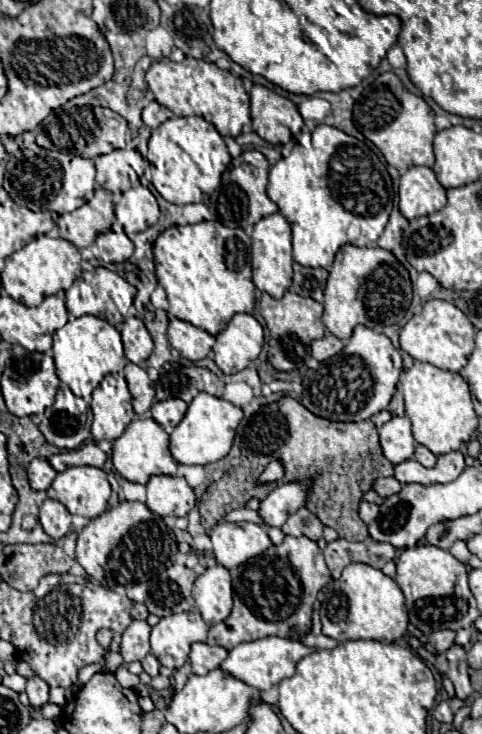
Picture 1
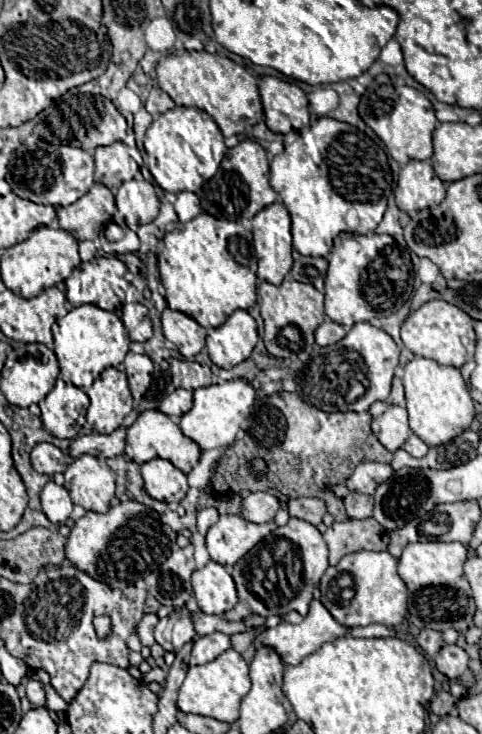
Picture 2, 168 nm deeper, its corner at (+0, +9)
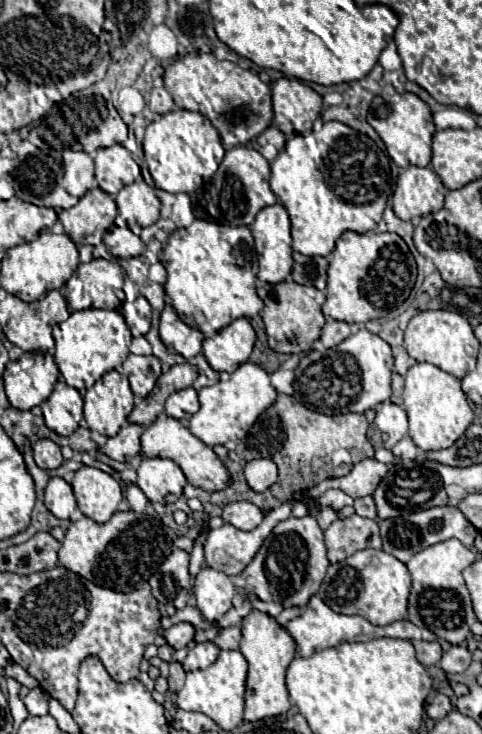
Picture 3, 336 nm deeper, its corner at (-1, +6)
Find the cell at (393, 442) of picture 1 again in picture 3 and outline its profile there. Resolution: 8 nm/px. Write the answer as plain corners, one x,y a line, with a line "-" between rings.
384,401
376,407
376,419
370,423
368,439
374,447
392,449
408,433
406,411
392,401

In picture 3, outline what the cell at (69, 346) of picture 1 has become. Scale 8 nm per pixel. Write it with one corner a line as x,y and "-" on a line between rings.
84,309
72,313
66,321
52,328
55,341
54,361
61,375
70,387
76,387
84,393
98,377
108,373
110,369
120,369
124,359
128,357
128,347
132,341
132,333
118,311
104,309

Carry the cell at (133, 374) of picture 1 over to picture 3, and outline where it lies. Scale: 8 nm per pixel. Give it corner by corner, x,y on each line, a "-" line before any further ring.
128,355
122,369
124,369
122,373
128,375
130,387
134,389
136,397
146,397
154,389
158,377
162,375
160,359
154,355
146,355
146,357

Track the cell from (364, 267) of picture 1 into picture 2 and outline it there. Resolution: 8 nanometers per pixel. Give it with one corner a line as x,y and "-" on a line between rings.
341,232
327,256
329,270
325,276
325,314
349,330
357,322
395,314
413,292
413,264
409,254
399,250
387,234
349,234

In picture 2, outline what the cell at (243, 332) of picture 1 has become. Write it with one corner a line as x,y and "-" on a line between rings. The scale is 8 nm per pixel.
235,310
225,324
209,328
207,350
209,358
219,368
233,368
247,360
259,340
257,322
247,310

